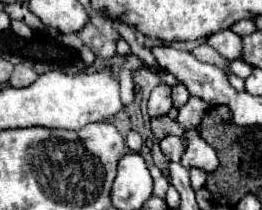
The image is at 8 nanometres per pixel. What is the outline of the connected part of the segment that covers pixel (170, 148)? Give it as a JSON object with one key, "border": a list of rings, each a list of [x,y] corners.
{"border":[[[167,135],[161,139],[161,151],[165,155],[167,161],[181,161],[181,155],[185,151],[185,145],[183,145],[183,137],[177,137],[177,135]]]}

